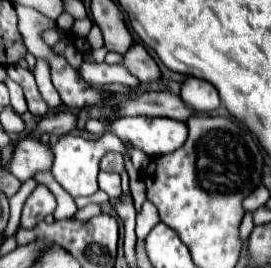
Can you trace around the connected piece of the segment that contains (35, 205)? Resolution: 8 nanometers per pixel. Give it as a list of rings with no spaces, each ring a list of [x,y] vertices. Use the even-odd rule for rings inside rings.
[[[39,184],[31,196],[27,198],[21,214],[21,226],[23,228],[33,228],[37,222],[41,222],[49,212],[55,210],[55,196],[51,190],[43,184]]]

